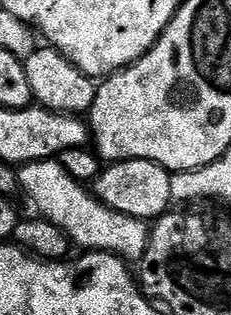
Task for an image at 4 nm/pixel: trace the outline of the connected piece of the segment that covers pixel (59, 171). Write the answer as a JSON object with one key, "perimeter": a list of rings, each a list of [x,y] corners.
{"perimeter":[[[58,159],[38,160],[18,165],[19,186],[22,195],[35,203],[40,217],[53,222],[70,239],[76,249],[89,252],[112,252],[128,262],[142,260],[149,239],[149,224],[129,214],[121,214],[105,206],[95,197],[90,187],[71,177]]]}

